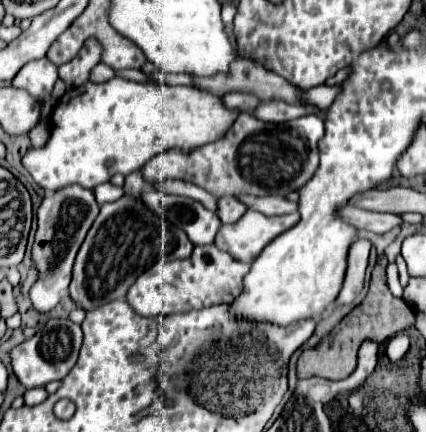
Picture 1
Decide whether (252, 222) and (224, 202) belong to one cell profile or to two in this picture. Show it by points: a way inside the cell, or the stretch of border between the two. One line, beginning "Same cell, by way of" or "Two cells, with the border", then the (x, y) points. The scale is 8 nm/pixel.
Two cells, with the border (222, 224), (230, 225), (237, 223), (237, 221), (239, 221), (241, 217), (244, 217), (244, 214), (248, 210)

